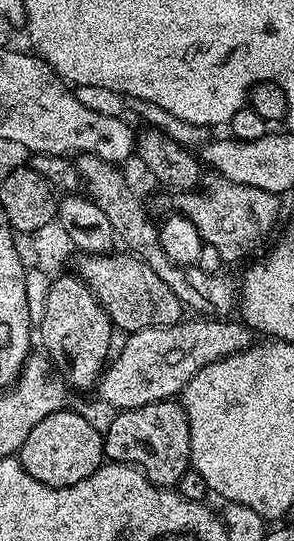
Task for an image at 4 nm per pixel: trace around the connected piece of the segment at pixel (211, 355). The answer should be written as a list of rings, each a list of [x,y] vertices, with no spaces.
[[[183,319],[177,325],[136,331],[125,338],[122,350],[113,354],[96,384],[96,391],[114,411],[135,409],[148,403],[177,398],[192,375],[196,375],[196,371],[228,355],[242,353],[252,344],[252,330],[241,320],[194,320],[198,321]]]

